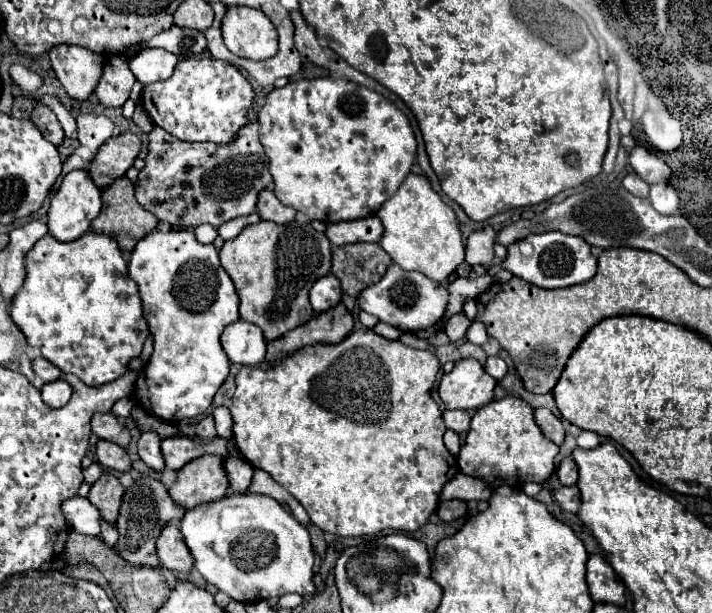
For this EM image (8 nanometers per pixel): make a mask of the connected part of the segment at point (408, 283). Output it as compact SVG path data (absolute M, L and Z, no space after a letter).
M389 265L387 275L383 275L383 279L367 289L363 289L357 297L359 307L371 315L375 315L379 321L389 323L401 331L409 331L415 333L419 329L427 329L433 327L441 321L441 317L445 315L447 309L447 301L449 301L449 291L437 283L431 281L429 277L421 275L419 271L403 271L399 265Z

